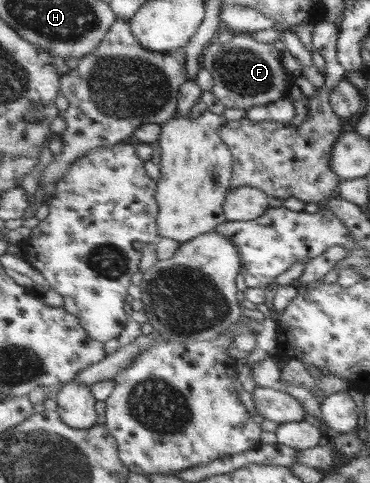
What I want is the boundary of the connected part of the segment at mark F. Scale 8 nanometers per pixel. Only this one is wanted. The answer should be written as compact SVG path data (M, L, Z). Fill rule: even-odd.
M234 33L231 41L218 44L212 39L203 50L200 64L213 73L213 93L228 108L251 109L285 98L294 81L290 79L283 65L283 55L273 44L259 43L249 33Z

